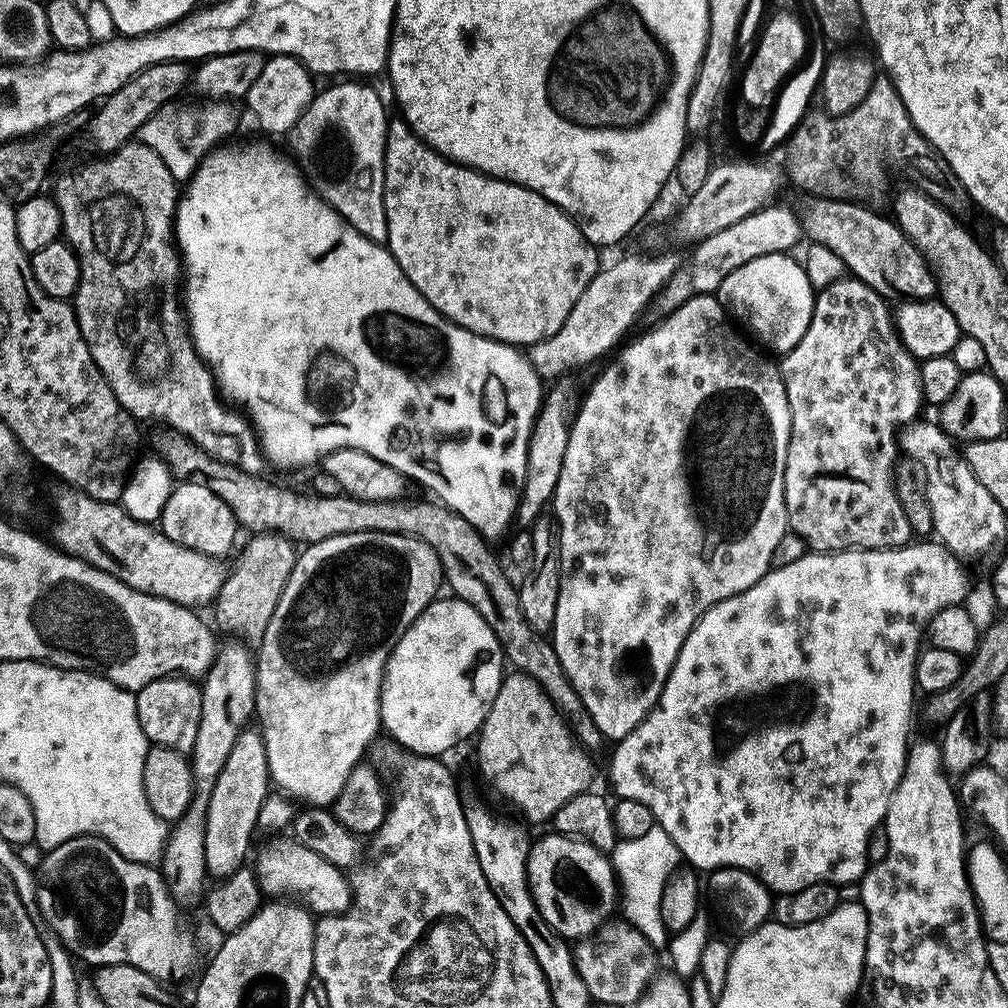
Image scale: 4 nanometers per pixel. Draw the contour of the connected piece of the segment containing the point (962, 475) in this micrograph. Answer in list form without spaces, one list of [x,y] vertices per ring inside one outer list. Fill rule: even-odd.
[[[917,418],[899,429],[899,451],[913,460],[909,461],[922,477],[935,539],[959,557],[974,556],[990,547],[1003,534],[1006,509],[992,497],[986,486],[982,486],[982,482],[978,482],[953,437],[939,423],[932,421],[931,424],[924,419]]]

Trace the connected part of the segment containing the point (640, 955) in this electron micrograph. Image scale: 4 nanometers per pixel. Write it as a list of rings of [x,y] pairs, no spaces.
[[[618,918],[614,922],[610,921],[605,921],[600,926],[594,938],[596,944],[590,938],[577,941],[578,946],[575,945],[572,950],[574,966],[595,1003],[630,1006],[639,1000],[649,980],[655,975],[655,972],[648,968],[648,955],[654,950],[651,944],[648,944],[647,935],[643,931]]]

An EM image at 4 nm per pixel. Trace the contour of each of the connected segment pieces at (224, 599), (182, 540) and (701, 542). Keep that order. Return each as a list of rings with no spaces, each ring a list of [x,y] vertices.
[[[261,532],[249,535],[248,545],[240,552],[240,561],[236,569],[229,571],[224,577],[224,585],[216,595],[215,627],[228,635],[233,641],[244,646],[259,646],[266,634],[266,626],[274,617],[275,607],[278,606],[279,596],[286,586],[290,572],[294,569],[298,555],[293,541],[275,532]]]
[[[180,482],[175,485],[162,510],[158,521],[161,532],[166,534],[174,542],[186,546],[190,550],[198,550],[207,556],[224,558],[224,555],[232,548],[236,540],[238,525],[234,514],[214,490],[210,490],[205,484],[193,484]]]
[[[699,294],[689,298],[684,305],[678,306],[672,313],[665,315],[660,321],[657,328],[652,328],[649,332],[644,332],[637,338],[633,344],[628,344],[624,352],[616,356],[604,368],[604,373],[597,378],[592,384],[592,389],[588,392],[588,397],[583,398],[579,405],[578,411],[568,429],[568,441],[566,442],[566,454],[564,455],[564,465],[562,474],[556,483],[556,494],[554,505],[556,504],[555,523],[558,525],[558,549],[559,549],[559,566],[560,566],[560,589],[557,596],[557,608],[554,614],[550,637],[552,636],[552,648],[556,651],[554,656],[555,663],[560,664],[573,690],[580,695],[586,711],[592,716],[593,723],[596,724],[597,730],[600,731],[601,737],[612,739],[612,742],[619,742],[630,730],[634,730],[648,716],[648,712],[658,702],[658,698],[664,689],[666,678],[674,666],[674,662],[680,653],[680,647],[684,645],[684,639],[690,634],[692,627],[696,625],[697,620],[706,610],[710,610],[718,602],[722,602],[731,596],[737,596],[739,592],[744,592],[750,586],[754,586],[770,570],[774,546],[778,546],[779,540],[784,537],[784,533],[789,531],[788,511],[784,501],[784,463],[786,462],[786,450],[788,449],[788,439],[790,438],[790,406],[788,405],[788,392],[784,389],[784,377],[780,375],[779,367],[775,363],[771,364],[764,356],[759,356],[734,329],[728,325],[729,317],[726,315],[726,309],[715,295]]]

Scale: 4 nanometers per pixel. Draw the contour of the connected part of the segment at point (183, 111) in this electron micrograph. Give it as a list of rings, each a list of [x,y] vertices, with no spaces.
[[[204,100],[194,106],[172,101],[164,104],[140,128],[138,136],[166,163],[178,182],[191,179],[197,165],[222,138],[235,132],[240,118],[237,108],[228,100]]]

